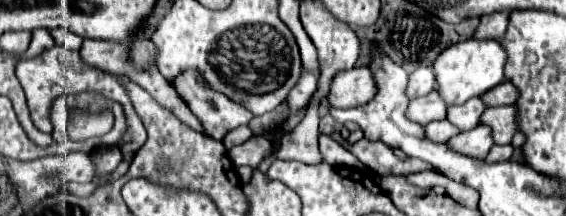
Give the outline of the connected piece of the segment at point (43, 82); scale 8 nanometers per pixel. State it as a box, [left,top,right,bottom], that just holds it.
[16,45,146,155]

